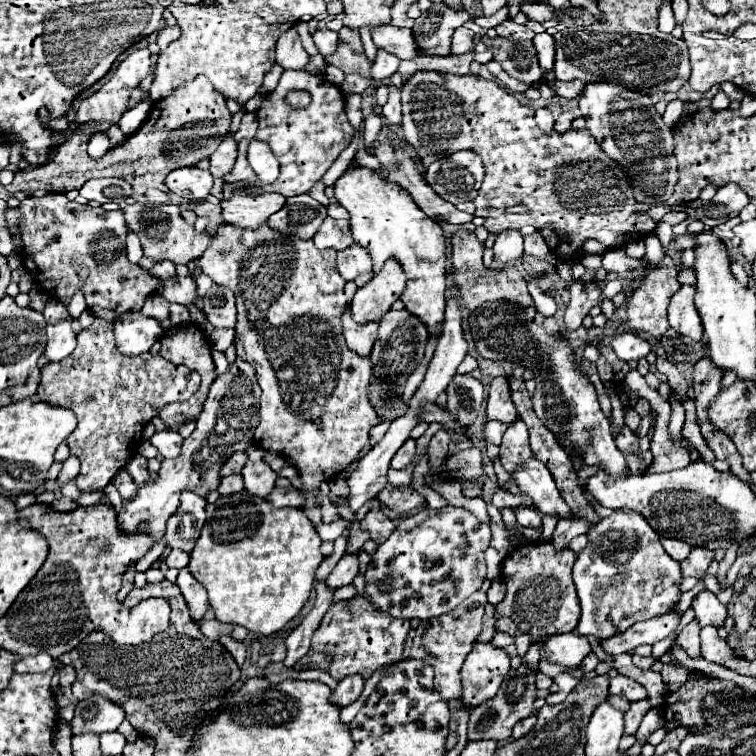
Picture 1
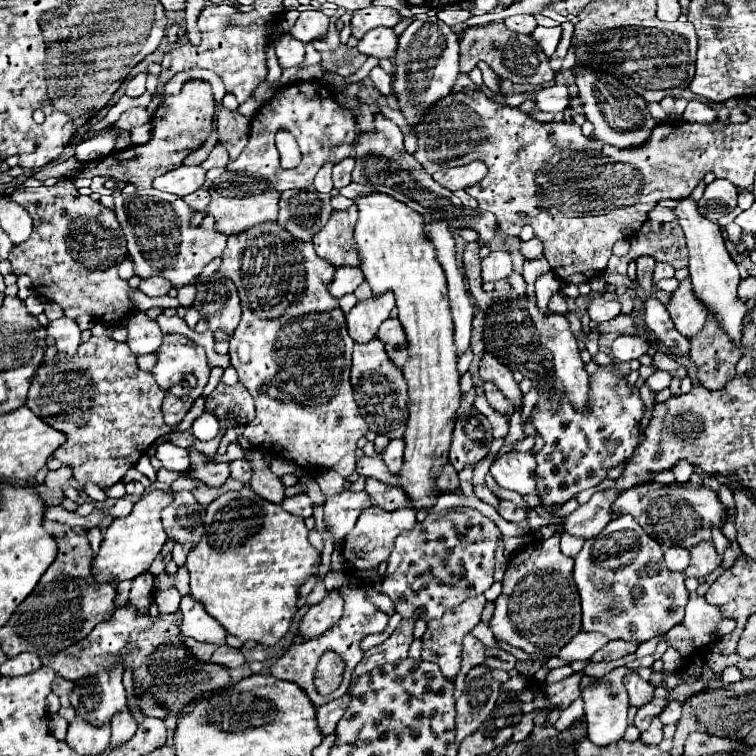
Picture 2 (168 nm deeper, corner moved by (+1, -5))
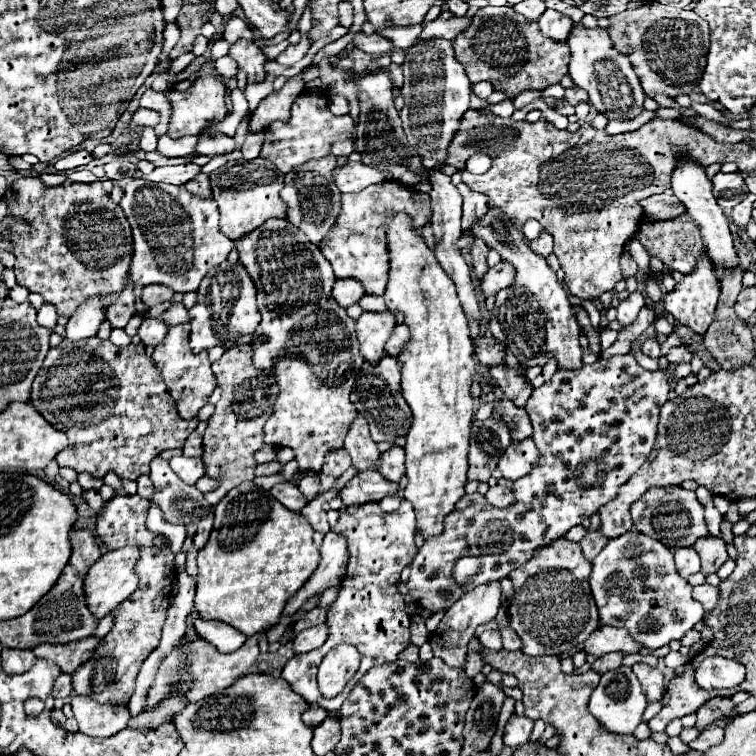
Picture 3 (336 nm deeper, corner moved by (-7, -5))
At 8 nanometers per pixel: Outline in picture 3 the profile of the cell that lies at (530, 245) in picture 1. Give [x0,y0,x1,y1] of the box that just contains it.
[529,231,553,257]

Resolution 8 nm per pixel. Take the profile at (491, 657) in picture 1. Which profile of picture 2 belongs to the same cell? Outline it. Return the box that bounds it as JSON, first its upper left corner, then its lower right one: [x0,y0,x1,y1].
[457,665,499,743]

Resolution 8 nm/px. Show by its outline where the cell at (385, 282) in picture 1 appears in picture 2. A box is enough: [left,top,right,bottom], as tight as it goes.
[347,293,395,343]

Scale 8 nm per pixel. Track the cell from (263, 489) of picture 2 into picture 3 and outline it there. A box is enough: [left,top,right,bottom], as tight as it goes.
[269,481,307,511]

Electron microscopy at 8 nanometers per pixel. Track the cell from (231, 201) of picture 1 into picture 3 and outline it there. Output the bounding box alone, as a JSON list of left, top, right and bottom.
[209,167,287,241]

